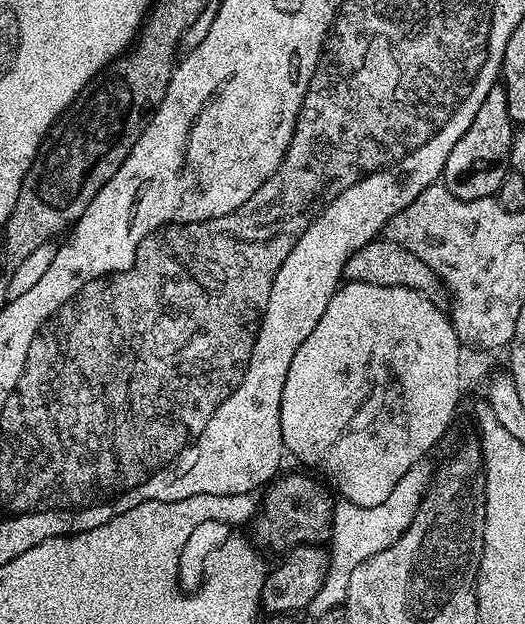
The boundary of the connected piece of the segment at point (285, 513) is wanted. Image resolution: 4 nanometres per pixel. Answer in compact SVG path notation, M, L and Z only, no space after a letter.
M285 475L274 478L264 488L265 519L273 530L273 539L284 549L301 544L324 544L333 534L334 496L320 478L309 475Z

